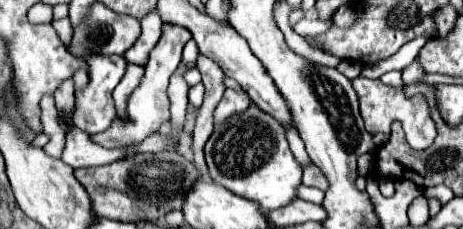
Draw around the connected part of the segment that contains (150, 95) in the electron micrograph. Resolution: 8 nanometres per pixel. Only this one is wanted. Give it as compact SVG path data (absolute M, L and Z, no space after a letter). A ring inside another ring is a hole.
M163 23L163 29L161 29L161 39L157 41L157 45L153 47L151 55L149 55L149 63L145 65L145 77L141 81L141 85L133 91L133 95L129 97L129 117L127 121L121 121L121 119L115 119L113 125L103 131L103 133L97 133L93 135L91 139L101 145L101 147L107 147L107 149L113 149L113 147L125 147L125 145L131 145L131 143L139 143L143 141L145 137L153 135L159 131L159 127L169 121L169 97L167 97L167 85L169 85L169 77L175 73L175 69L179 67L181 63L181 51L183 51L183 45L191 39L189 31L185 31L185 27L177 27L177 25L171 25L171 23Z

